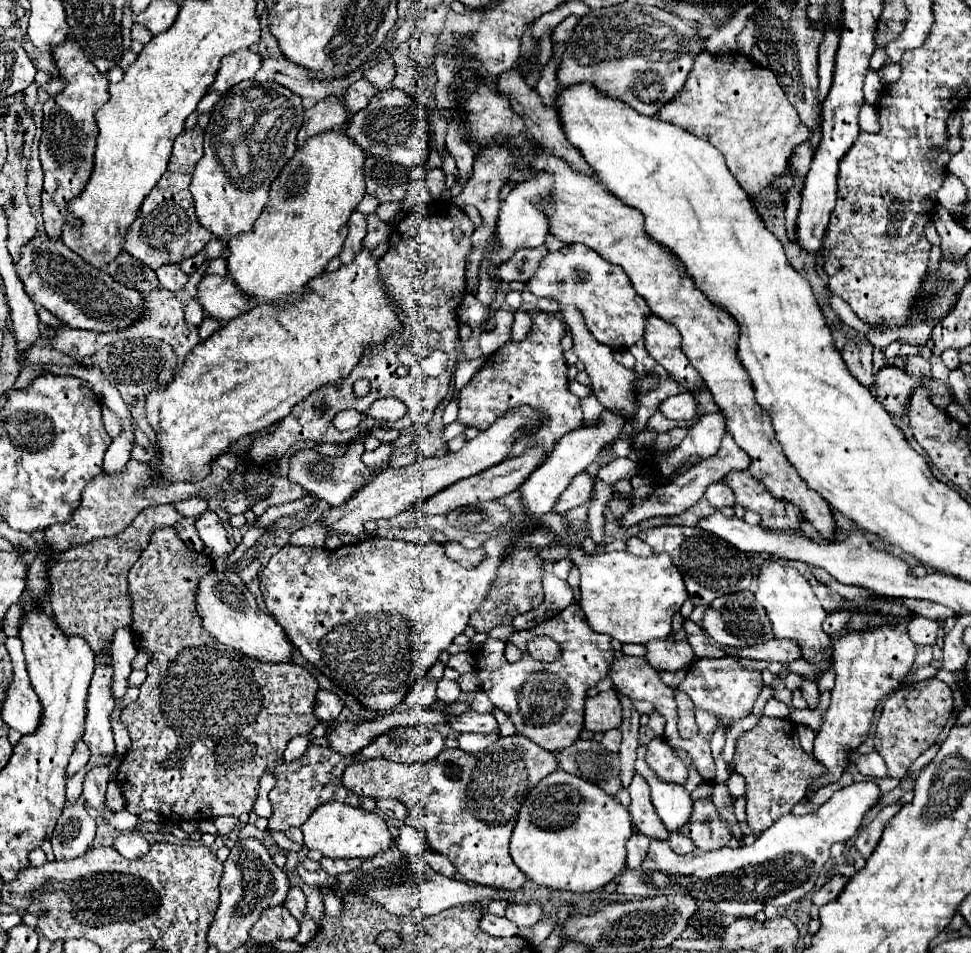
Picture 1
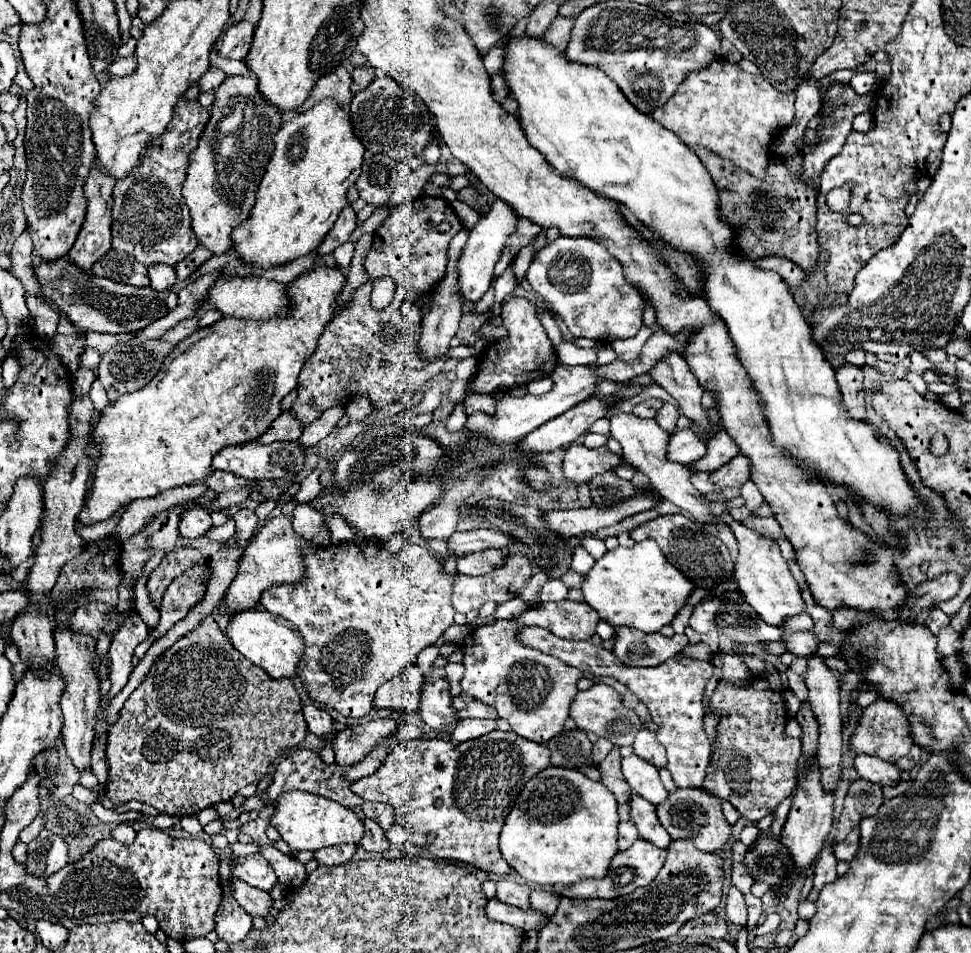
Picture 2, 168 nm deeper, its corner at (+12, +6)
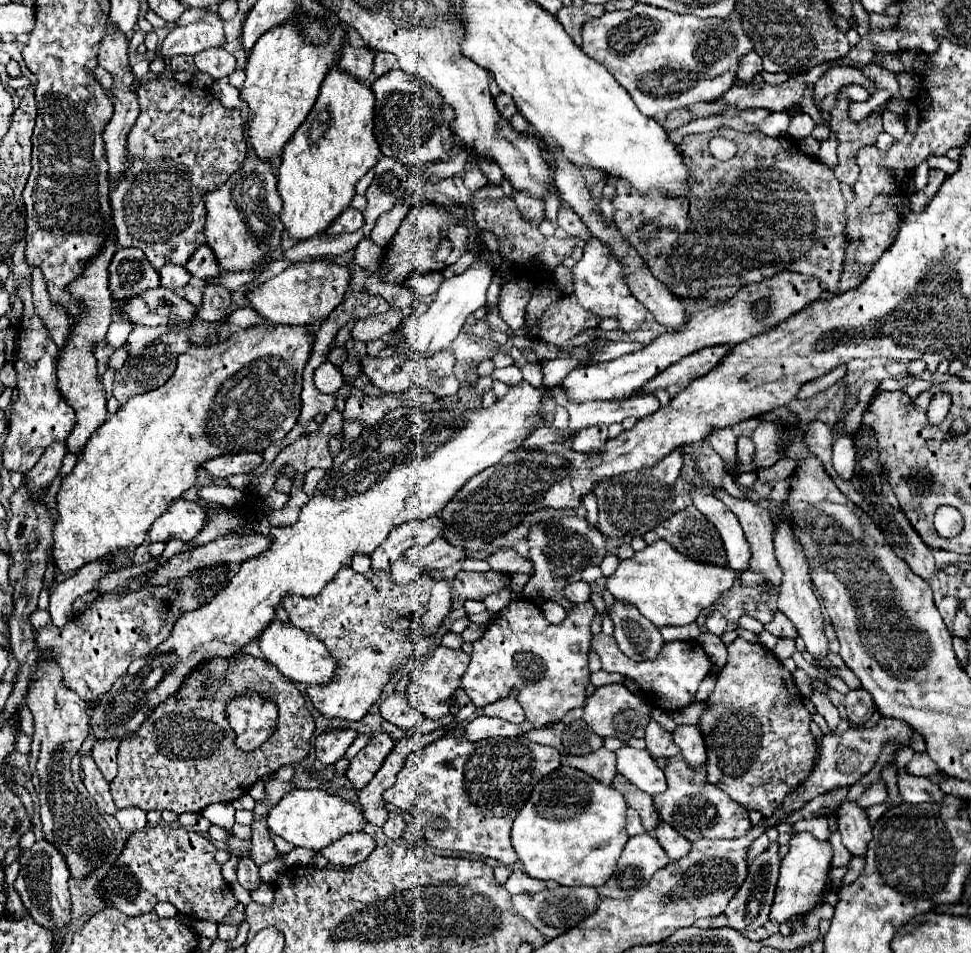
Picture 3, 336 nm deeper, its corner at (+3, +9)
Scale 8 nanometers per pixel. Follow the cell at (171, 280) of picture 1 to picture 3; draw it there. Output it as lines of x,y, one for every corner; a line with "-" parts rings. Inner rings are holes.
165,265
159,269
159,275
161,275
161,285
163,287
169,287
169,289
181,289
189,283
191,275
185,267
179,267
179,265

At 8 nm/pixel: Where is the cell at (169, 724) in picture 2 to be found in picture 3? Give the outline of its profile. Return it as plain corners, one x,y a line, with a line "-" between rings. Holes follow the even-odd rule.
245,651
235,653
227,659
213,657
199,663
181,683
181,687
161,705
157,705
151,715
141,723
141,727
121,739
119,745
119,773
111,781
111,795
119,809
123,807
139,807
143,811
149,809
169,809
179,813
199,813
211,803
229,803
249,791
249,787
265,775
273,775
283,765
301,763
309,753
311,735
315,731
315,723
311,711
305,707
305,697
299,693
293,681
281,677
275,665
265,659
257,659
247,655
-
255,691
263,701
271,701
279,709
279,721
269,737
261,747
255,751
241,751
235,745
235,735
229,727
227,719
227,705
235,697
239,699
243,693

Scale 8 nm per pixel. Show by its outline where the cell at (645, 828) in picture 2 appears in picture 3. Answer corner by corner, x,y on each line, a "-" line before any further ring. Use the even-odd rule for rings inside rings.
659,821
661,825
655,827
655,837
659,841
659,845
665,849
665,853
669,855
671,861
683,857
685,853
689,853
691,849
691,841
687,841
685,837
681,837
667,821

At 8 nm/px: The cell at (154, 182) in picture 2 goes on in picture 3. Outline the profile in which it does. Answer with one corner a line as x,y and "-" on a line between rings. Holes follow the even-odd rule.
153,79
139,87
141,113
129,131
129,169
121,185
111,193
113,223
117,229
117,241
121,247
141,249
155,269
167,263
185,265
191,255
205,245
205,207
201,193
221,185
231,173
243,165
247,151
243,125
245,119
239,111
225,109
207,89
179,83
177,79

